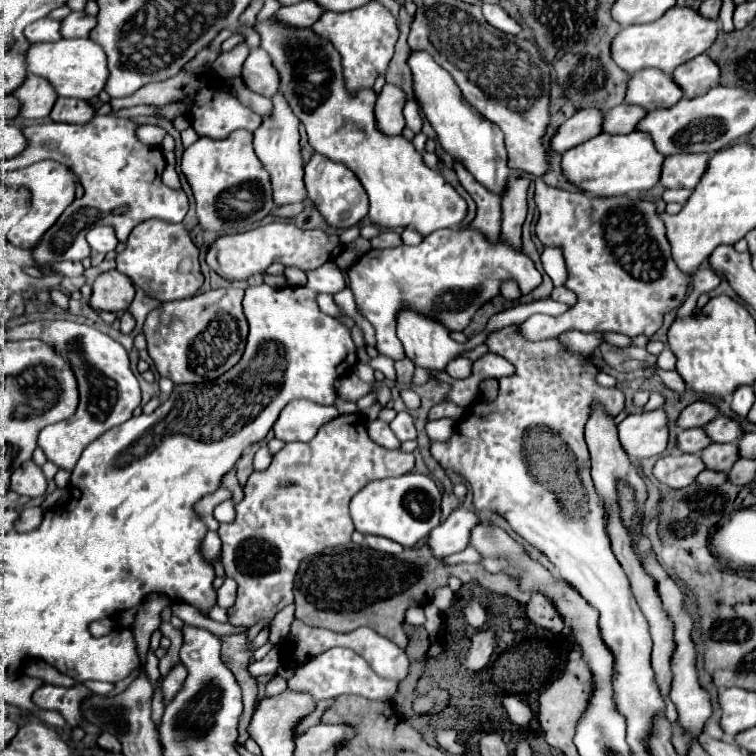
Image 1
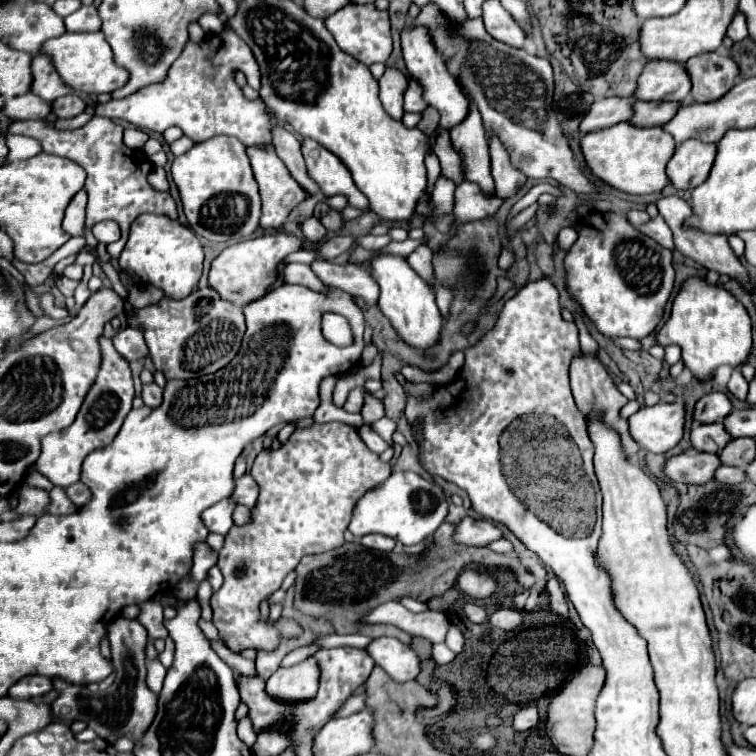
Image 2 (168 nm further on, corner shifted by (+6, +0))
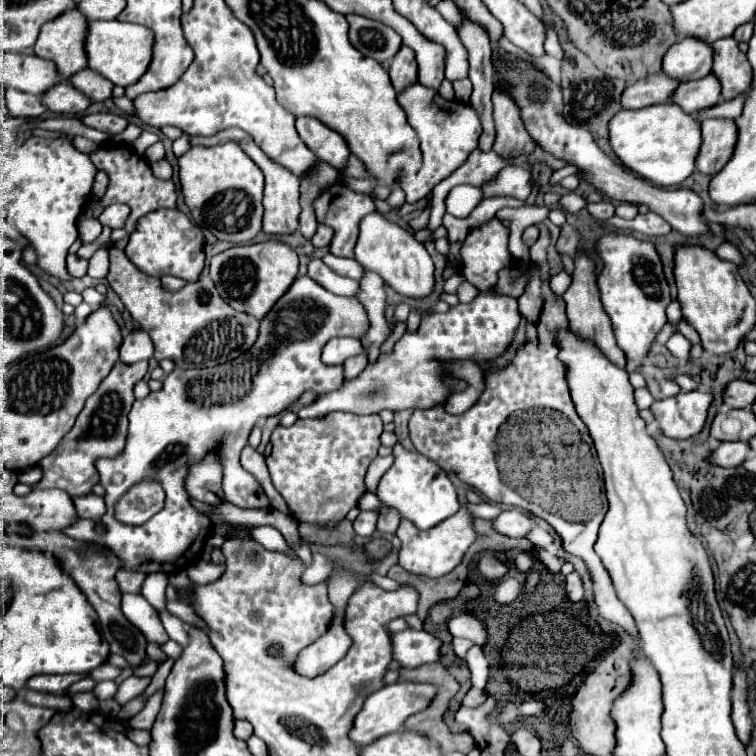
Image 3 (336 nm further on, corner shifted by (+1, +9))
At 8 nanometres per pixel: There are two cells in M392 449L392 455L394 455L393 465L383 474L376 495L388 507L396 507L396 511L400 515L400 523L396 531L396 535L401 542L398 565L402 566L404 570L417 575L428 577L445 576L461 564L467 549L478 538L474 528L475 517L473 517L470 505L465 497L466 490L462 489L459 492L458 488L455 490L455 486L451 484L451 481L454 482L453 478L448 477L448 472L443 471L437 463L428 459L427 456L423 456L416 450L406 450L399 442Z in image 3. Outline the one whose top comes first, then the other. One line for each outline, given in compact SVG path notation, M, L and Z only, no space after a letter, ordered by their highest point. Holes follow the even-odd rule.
M397 442L393 446L393 465L383 474L376 495L388 507L396 507L400 519L409 520L419 530L429 530L459 511L458 488L451 484L453 478L441 469L437 463L421 453L406 450Z
M462 489L462 491L459 490L459 511L456 512L454 516L437 524L437 526L429 528L429 530L419 530L419 528L412 525L409 520L400 519L396 531L396 535L401 542L401 549L398 553L399 566L402 566L404 570L412 572L413 574L440 577L454 571L454 568L457 568L457 566L461 564L467 549L469 549L469 547L475 543L475 539L478 538L478 534L474 528L475 517L473 517L473 513L465 495L465 489Z

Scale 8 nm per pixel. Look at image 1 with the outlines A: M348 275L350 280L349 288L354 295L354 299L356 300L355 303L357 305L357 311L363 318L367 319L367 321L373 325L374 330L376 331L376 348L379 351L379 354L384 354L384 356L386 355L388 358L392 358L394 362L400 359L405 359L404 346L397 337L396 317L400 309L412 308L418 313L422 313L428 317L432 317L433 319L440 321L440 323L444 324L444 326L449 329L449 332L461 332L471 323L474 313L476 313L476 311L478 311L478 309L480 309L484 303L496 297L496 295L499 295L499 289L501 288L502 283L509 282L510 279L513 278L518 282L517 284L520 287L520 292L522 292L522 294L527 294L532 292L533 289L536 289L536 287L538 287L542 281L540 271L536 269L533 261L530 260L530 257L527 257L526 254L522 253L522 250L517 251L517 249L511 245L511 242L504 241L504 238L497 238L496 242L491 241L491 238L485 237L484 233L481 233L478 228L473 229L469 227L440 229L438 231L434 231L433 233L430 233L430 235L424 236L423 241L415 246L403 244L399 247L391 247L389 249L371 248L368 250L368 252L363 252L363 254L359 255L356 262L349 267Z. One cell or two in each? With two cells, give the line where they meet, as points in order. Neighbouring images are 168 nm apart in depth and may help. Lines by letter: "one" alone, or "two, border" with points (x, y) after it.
A: one

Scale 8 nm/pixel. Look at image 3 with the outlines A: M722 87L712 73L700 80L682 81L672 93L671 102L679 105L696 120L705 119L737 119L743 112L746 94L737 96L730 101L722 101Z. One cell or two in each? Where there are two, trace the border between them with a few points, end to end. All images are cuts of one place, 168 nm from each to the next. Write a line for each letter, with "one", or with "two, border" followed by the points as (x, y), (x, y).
A: two, border (722, 101), (711, 107), (706, 107), (694, 115)

